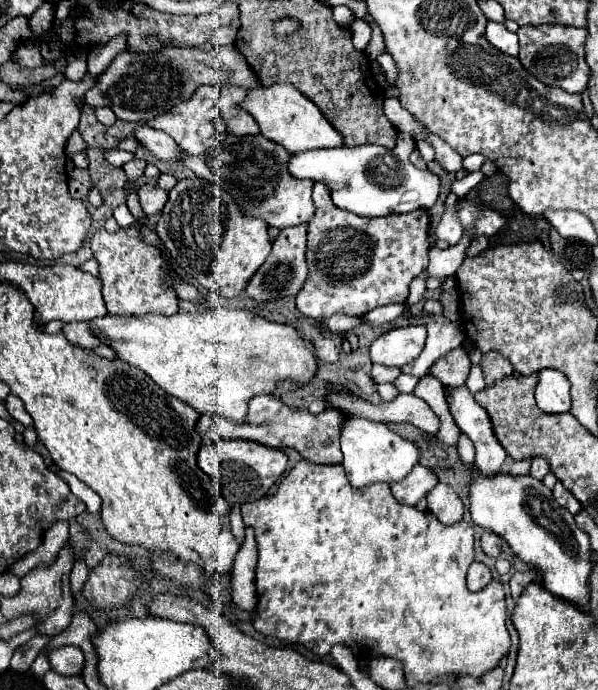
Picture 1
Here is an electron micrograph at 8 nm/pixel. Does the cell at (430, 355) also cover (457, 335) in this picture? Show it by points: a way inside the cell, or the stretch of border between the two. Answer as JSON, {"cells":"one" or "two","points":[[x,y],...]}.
{"cells":"one","points":[[441,341]]}

